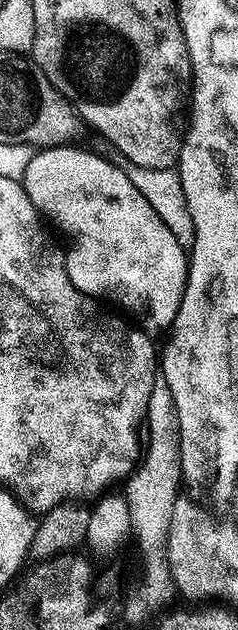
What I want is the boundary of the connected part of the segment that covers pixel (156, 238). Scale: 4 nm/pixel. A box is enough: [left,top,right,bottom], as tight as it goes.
[22,143,189,335]

